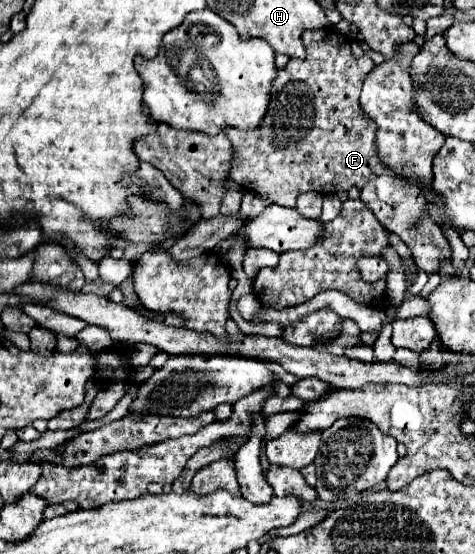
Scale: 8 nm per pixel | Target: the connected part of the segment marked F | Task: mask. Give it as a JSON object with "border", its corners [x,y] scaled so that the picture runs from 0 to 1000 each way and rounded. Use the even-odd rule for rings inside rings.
{"border":[[[699,49],[665,52],[665,56],[640,56],[640,85],[644,85],[644,106],[611,106],[602,125],[585,128],[581,150],[577,150],[577,171],[564,193],[564,204],[552,218],[552,229],[539,236],[505,236],[505,233],[472,233],[476,247],[493,262],[493,291],[484,323],[501,330],[505,338],[564,356],[568,370],[594,370],[594,374],[619,374],[623,356],[644,345],[669,345],[678,352],[699,352],[712,345],[733,345],[737,338],[758,341],[758,359],[775,370],[775,377],[792,388],[792,395],[863,446],[867,464],[876,464],[876,478],[901,496],[922,493],[931,475],[952,464],[947,439],[935,424],[935,417],[922,406],[909,406],[905,399],[893,399],[884,413],[867,413],[867,392],[884,392],[884,377],[893,377],[897,359],[884,359],[884,345],[876,334],[867,334],[851,319],[834,319],[821,305],[808,305],[800,298],[800,287],[792,283],[787,251],[792,251],[792,226],[775,218],[758,204],[758,161],[771,135],[792,121],[779,103],[745,103],[737,92],[733,67],[716,63]]]}

